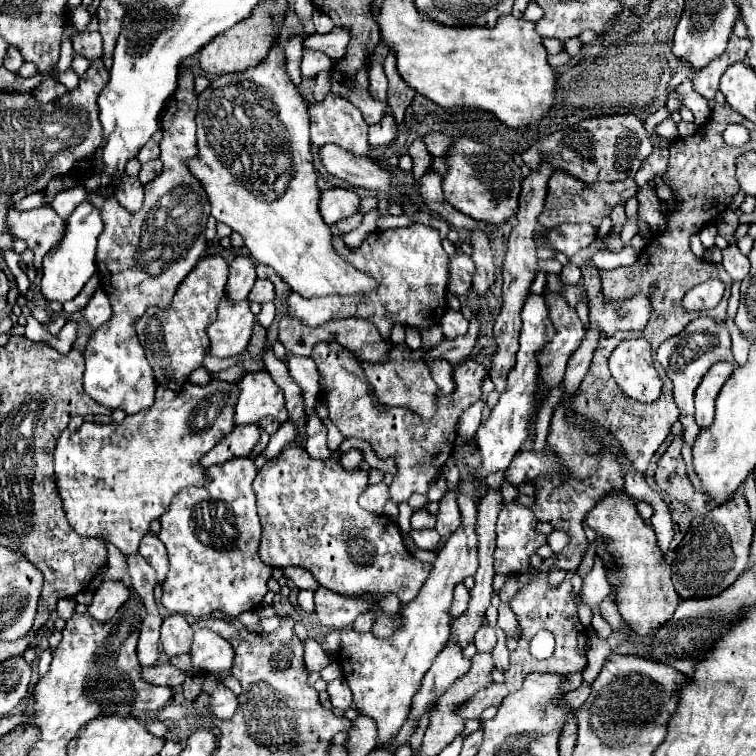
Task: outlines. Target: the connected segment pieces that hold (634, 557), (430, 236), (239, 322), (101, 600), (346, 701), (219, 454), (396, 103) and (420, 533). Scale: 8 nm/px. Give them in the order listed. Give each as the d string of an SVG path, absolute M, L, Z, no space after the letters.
M625 490L611 492L605 498L601 498L585 516L585 526L609 540L605 550L621 572L607 572L607 580L615 590L615 602L629 636L653 636L663 624L671 620L671 614L681 602L671 582L671 568L665 568L667 562L657 544L655 530L647 526L645 520L639 516L635 500L631 500L625 494Z
M413 224L407 228L393 230L373 230L359 248L349 248L343 244L341 236L335 234L335 252L341 258L347 258L357 270L371 274L377 282L377 288L367 294L367 298L303 298L291 292L287 306L289 314L301 318L309 326L319 326L331 318L361 316L377 326L379 334L389 340L393 324L413 326L425 330L433 324L439 324L439 318L447 310L447 284L449 284L449 256L441 246L439 232L435 228Z
M227 298L221 300L219 304L219 314L215 322L209 326L209 348L207 354L215 358L233 358L239 356L247 350L247 342L251 338L251 328L253 328L253 312L249 310L249 302L229 302Z
M103 582L87 606L87 614L97 622L109 622L125 600L129 600L129 590L121 582Z
M343 678L329 682L329 684L327 684L327 694L329 694L331 704L333 704L335 708L339 708L339 710L349 708L349 704L353 702L353 700L351 700L351 690L349 690L349 686L347 686L347 682L345 682Z
M255 424L235 426L235 430L231 434L227 434L207 456L203 456L199 460L199 464L203 468L209 468L215 464L227 462L231 456L249 456L253 446L259 442L259 434L261 432Z
M389 54L383 62L383 68L385 68L385 76L389 80L389 90L387 90L387 102L389 102L389 108L393 112L393 118L397 124L403 122L403 116L405 116L405 110L407 106L411 104L413 96L415 96L415 90L411 90L403 78L399 76L397 68L395 68L395 56Z
M423 528L423 530L411 530L409 532L411 534L411 538L413 538L413 542L421 548L421 550L437 550L437 544L439 544L439 540L441 540L441 536L437 534L437 530L427 530L427 528Z

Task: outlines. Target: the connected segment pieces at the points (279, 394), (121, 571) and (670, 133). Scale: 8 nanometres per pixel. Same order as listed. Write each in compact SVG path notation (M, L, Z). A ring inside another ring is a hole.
M267 370L249 372L239 380L239 400L235 406L235 424L259 422L263 416L273 416L285 422L283 390L273 382Z
M111 544L107 548L109 548L109 564L107 564L107 572L105 572L103 580L123 580L127 574L125 556L119 554L119 550Z
M670 115L656 127L656 132L663 139L678 137L677 124L674 123Z

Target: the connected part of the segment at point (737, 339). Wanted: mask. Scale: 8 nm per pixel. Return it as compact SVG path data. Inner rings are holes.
M727 319L727 327L732 341L732 354L737 364L743 364L747 360L747 352L749 352L749 346L751 346L751 340L745 340L740 335L739 329L734 323L733 319Z

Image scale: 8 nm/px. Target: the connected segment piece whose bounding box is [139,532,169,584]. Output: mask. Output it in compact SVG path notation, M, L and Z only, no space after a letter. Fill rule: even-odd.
M149 532L149 534L141 540L139 554L141 554L141 556L147 560L147 564L157 572L157 584L161 584L161 582L167 578L167 572L169 572L169 560L167 560L167 552L165 552L163 542Z

